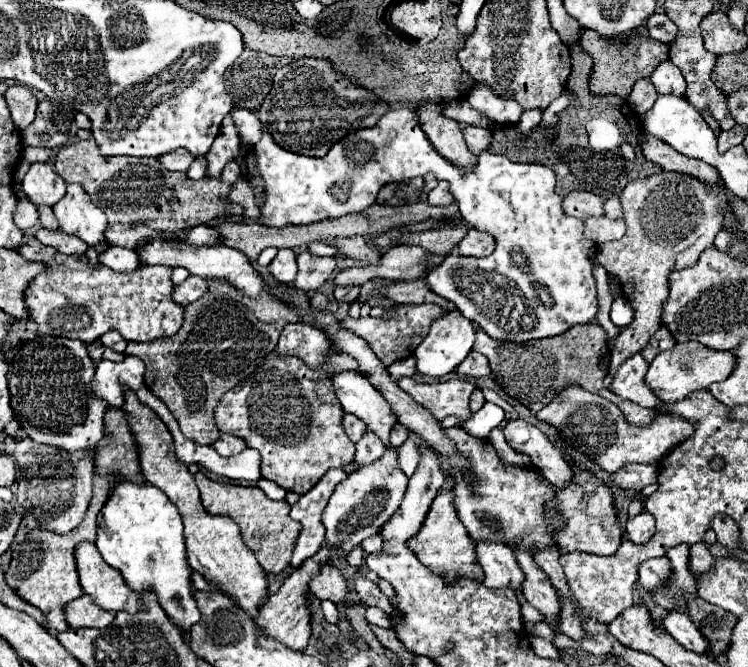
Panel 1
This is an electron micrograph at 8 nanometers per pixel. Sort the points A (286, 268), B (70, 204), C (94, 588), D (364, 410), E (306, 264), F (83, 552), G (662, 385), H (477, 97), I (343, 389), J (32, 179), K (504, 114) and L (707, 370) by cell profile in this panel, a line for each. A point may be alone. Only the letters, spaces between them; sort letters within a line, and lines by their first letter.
A
B
C F
D I
E
G L
H K
J

